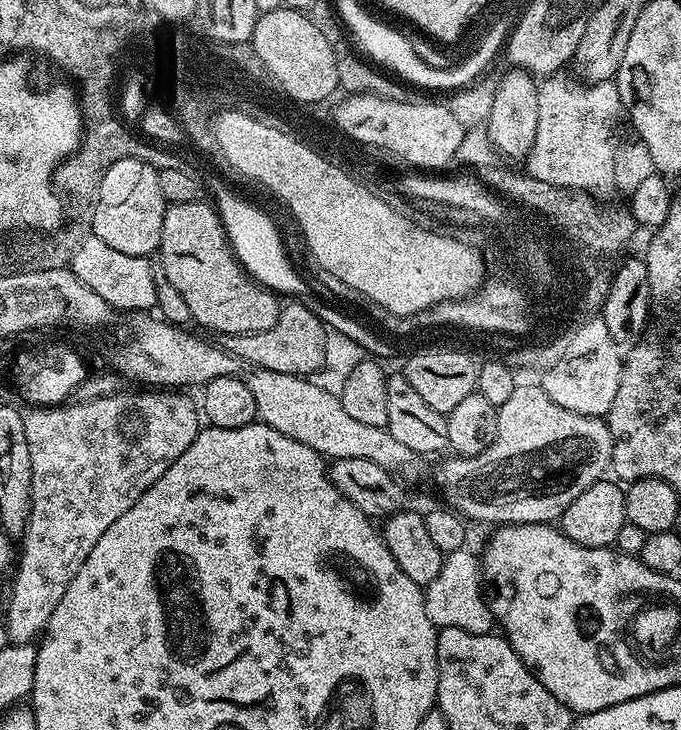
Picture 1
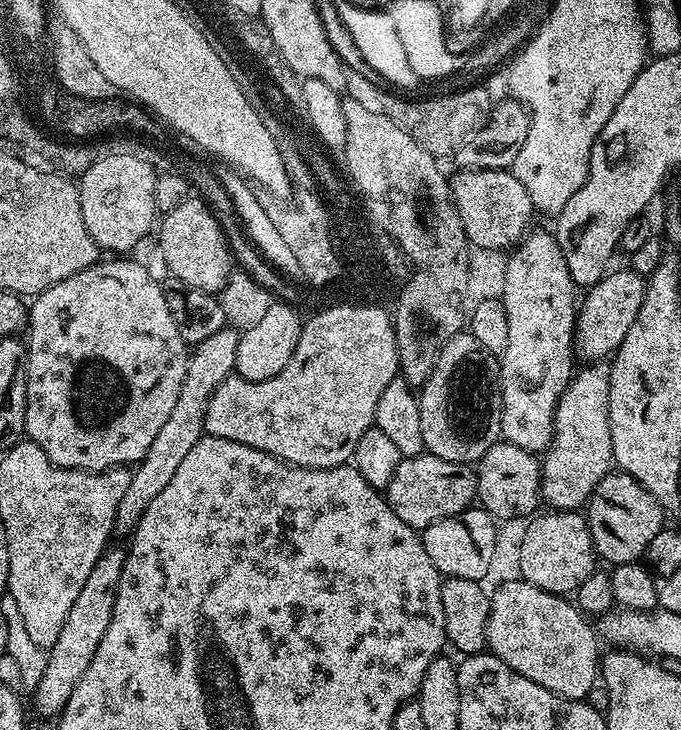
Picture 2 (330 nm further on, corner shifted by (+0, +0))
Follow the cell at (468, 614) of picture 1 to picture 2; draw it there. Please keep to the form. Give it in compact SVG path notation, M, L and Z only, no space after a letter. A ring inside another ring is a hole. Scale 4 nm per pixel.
M523 578L508 580L490 596L487 647L518 674L568 700L587 701L602 664L598 632L571 599L543 592Z

